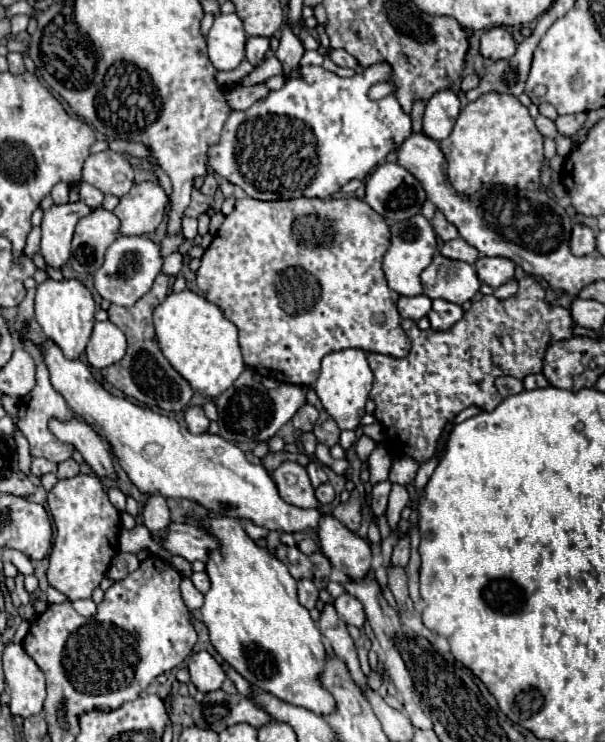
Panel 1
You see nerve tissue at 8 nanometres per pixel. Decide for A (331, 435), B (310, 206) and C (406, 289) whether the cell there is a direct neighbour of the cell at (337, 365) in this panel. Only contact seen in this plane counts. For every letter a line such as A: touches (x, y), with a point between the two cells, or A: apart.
A: touches (332, 418)
B: touches (334, 352)
C: apart

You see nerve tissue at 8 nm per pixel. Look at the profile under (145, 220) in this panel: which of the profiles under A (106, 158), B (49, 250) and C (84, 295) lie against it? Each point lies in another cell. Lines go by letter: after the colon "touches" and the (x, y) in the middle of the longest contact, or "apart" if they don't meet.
A: touches (127, 191)
B: apart
C: apart

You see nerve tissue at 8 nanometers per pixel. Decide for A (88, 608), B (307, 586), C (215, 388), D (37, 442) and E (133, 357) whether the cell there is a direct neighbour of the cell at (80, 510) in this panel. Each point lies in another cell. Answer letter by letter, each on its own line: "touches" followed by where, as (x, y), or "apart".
A: touches (81, 599)
B: apart
C: apart
D: apart
E: apart

